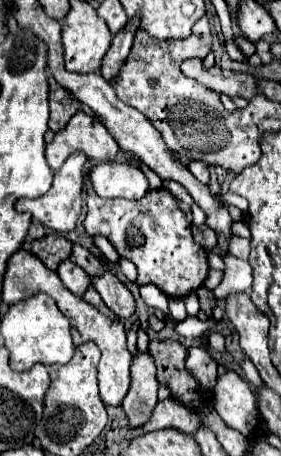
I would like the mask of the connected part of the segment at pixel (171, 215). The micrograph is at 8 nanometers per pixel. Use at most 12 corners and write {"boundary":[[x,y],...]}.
{"boundary":[[166,188],[104,200],[86,232],[172,298],[208,276],[206,250]]}

